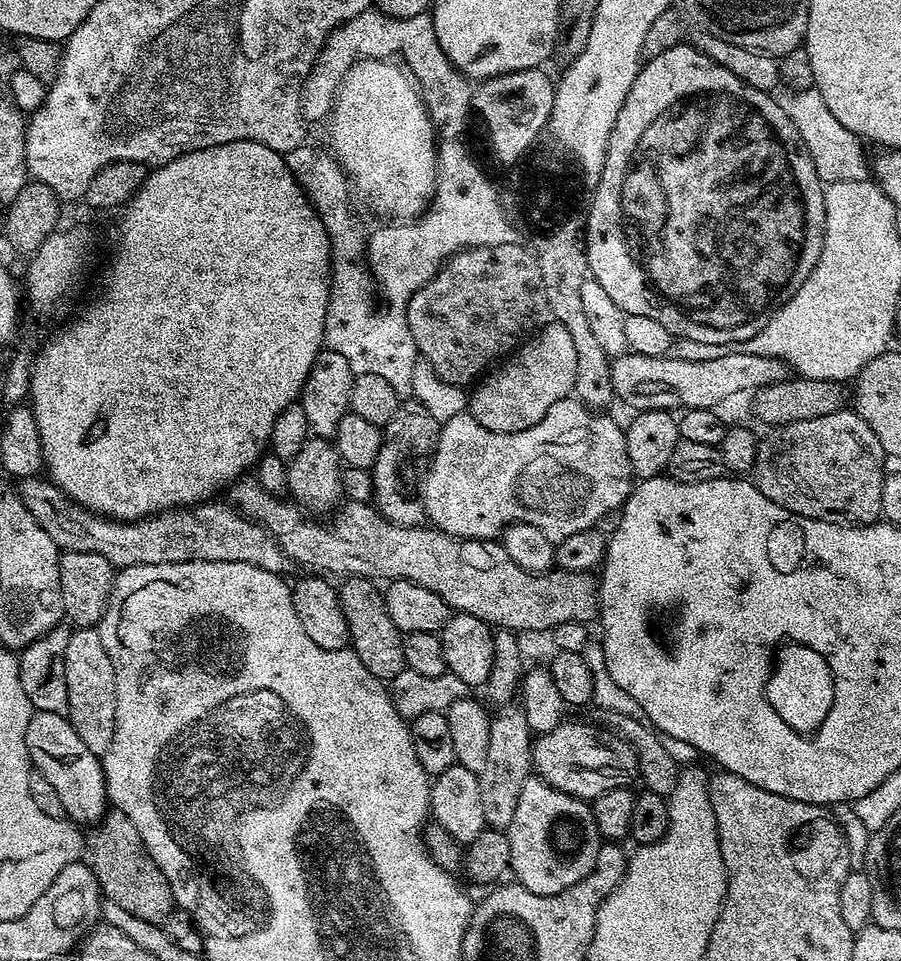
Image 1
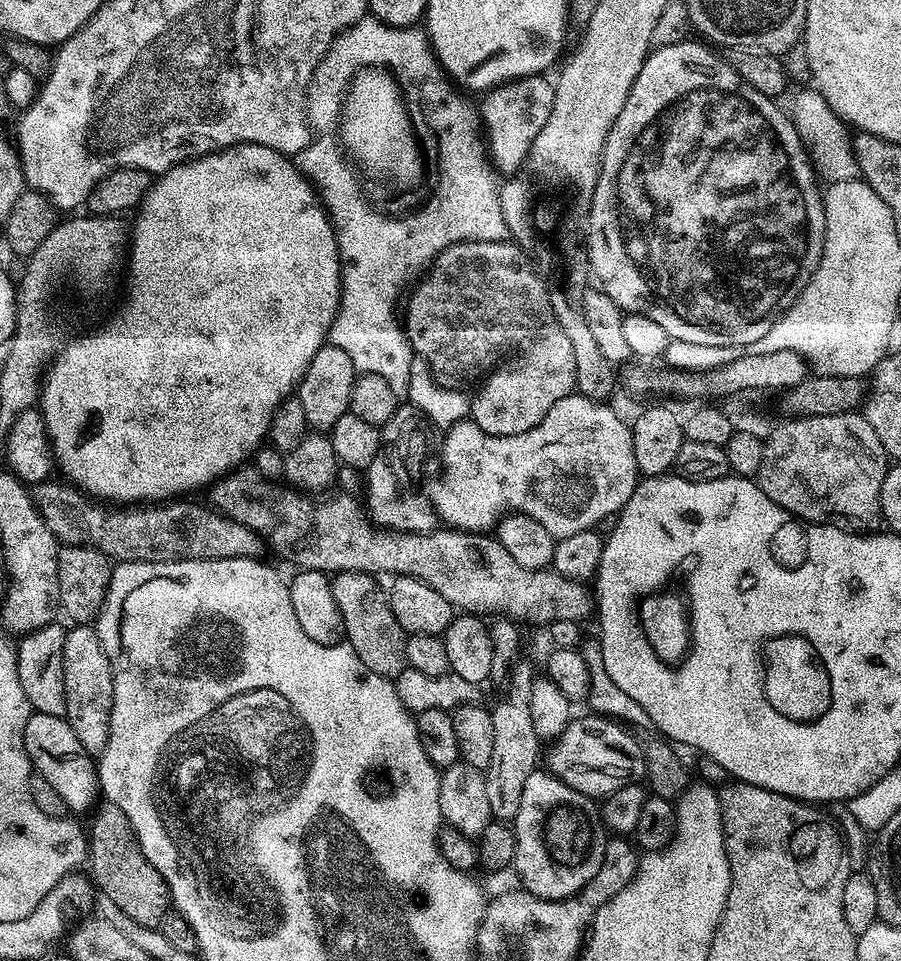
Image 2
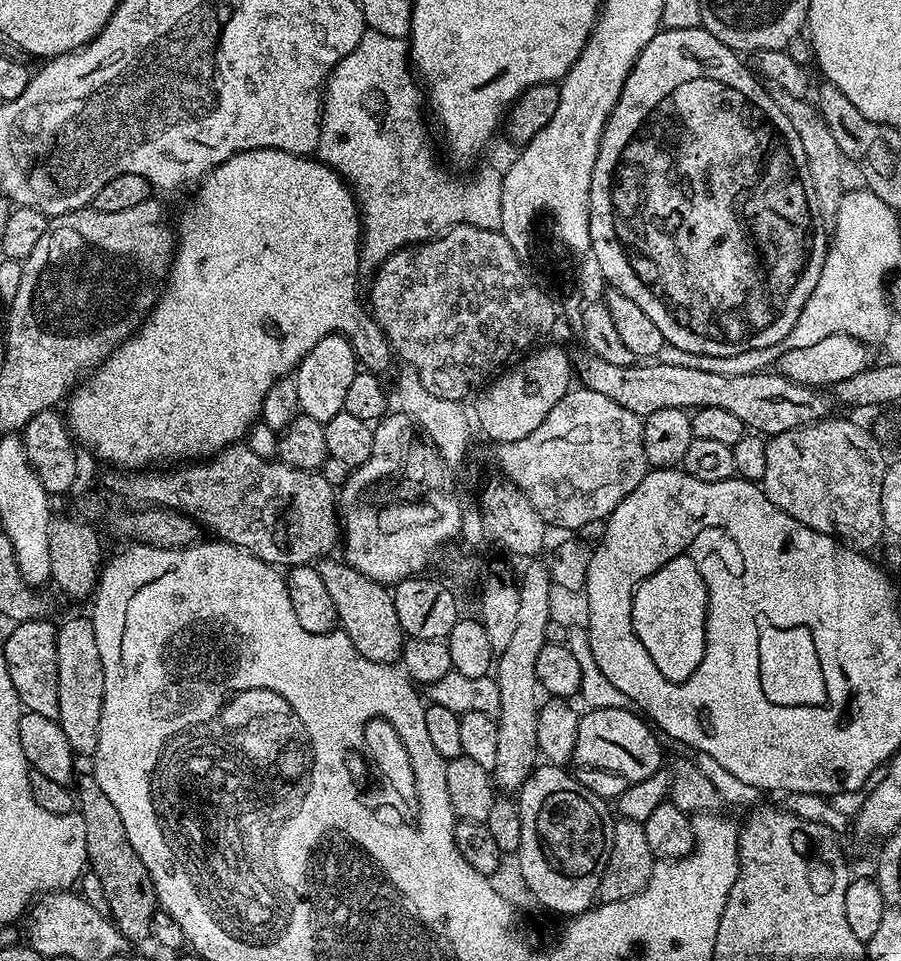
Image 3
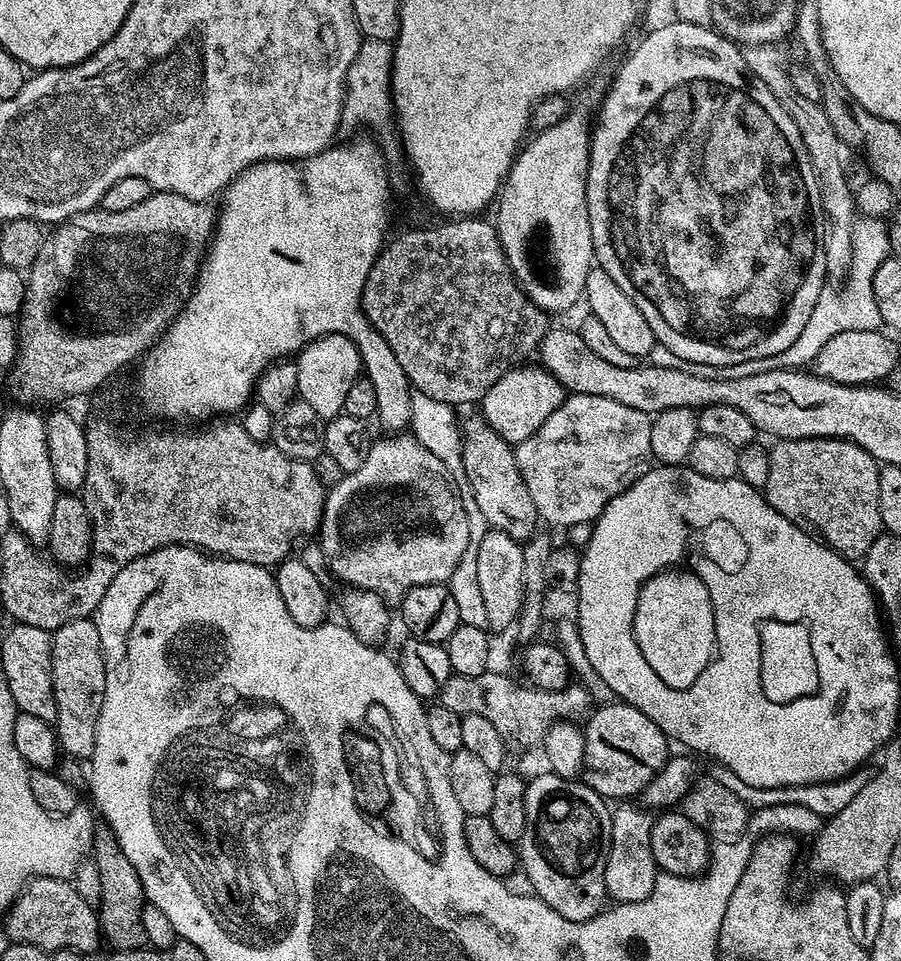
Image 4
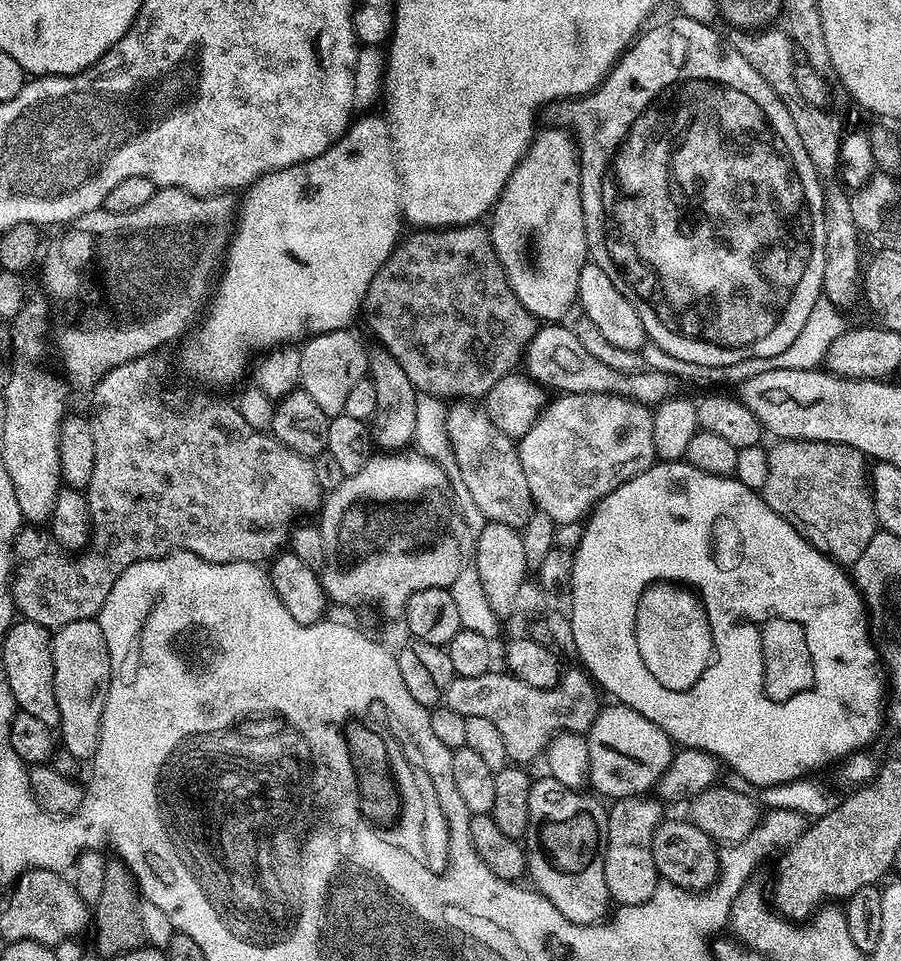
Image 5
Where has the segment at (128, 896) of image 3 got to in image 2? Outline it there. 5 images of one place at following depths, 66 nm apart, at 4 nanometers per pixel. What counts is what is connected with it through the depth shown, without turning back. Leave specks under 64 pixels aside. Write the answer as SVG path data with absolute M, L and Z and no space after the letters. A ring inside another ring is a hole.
M109 800L97 803L91 816L92 825L87 825L86 828L86 868L89 868L87 871L93 885L102 894L107 894L114 902L114 906L119 906L122 914L126 914L126 918L132 918L138 926L159 928L162 918L170 910L168 887L162 874L158 874L158 870L150 866L146 854L142 854L140 844L130 826L130 818L126 818L126 814L122 814L122 810L118 810L118 806Z

